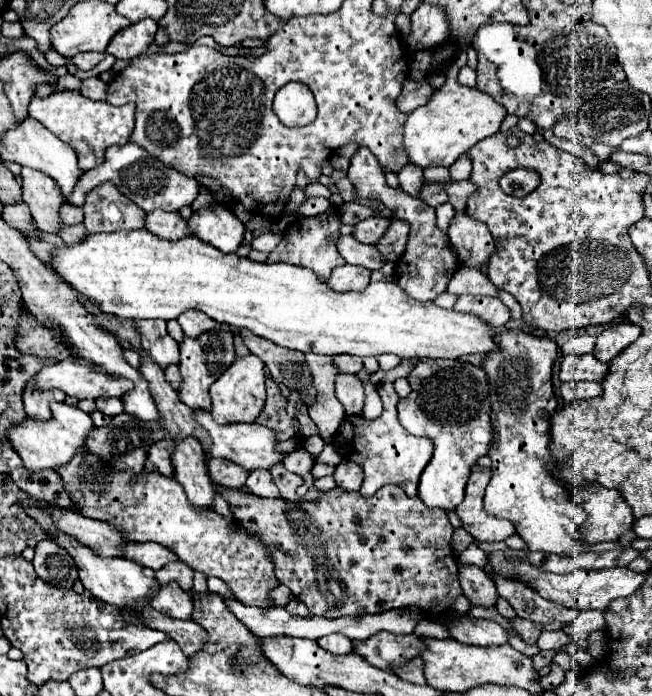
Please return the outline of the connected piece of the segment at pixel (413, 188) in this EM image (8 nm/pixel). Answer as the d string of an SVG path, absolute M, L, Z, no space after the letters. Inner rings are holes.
M409 163L401 171L397 171L397 179L403 191L407 191L413 197L419 197L419 189L423 185L423 169Z

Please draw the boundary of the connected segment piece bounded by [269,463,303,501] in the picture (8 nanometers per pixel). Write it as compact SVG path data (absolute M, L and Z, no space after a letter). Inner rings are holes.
M275 463L269 471L271 471L271 477L273 477L275 485L279 487L279 493L281 493L283 499L287 499L287 501L299 499L297 493L295 493L295 489L297 489L299 485L303 485L303 479L301 479L299 475L287 471L283 463Z

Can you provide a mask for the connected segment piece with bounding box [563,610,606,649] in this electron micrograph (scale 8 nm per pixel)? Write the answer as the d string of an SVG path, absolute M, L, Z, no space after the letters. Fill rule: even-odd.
M596 610L581 611L571 624L563 628L563 631L569 633L571 639L585 649L585 647L587 647L587 637L589 637L589 633L605 628L605 618L604 624L602 624L602 620L602 615Z

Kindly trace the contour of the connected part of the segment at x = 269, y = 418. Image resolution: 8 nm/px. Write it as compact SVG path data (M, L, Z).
M267 379L267 401L265 409L257 417L259 425L269 427L277 441L287 441L295 431L293 431L293 421L283 413L283 405L287 405L287 399L279 393L279 387L273 379Z

